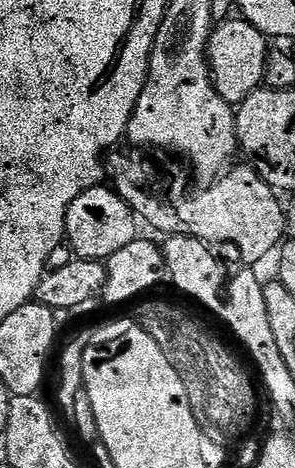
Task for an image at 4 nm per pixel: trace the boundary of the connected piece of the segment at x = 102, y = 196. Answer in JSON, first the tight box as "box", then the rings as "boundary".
{"box":[65,184,139,262],"boundary":[[[100,184],[83,191],[83,195],[71,203],[65,220],[65,235],[69,248],[77,257],[104,262],[115,255],[115,251],[123,251],[127,243],[138,240],[137,225],[139,218],[132,207],[112,188]]]}

